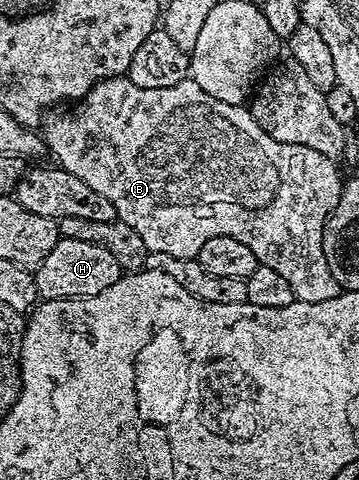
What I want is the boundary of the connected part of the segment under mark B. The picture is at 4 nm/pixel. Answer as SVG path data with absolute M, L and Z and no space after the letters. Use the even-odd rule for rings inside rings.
M128 78L100 80L91 88L90 93L73 105L74 112L66 112L58 116L50 125L45 125L44 139L49 155L55 156L57 163L64 170L76 174L80 182L88 182L96 194L104 194L108 202L116 210L118 219L124 221L140 238L144 238L147 253L159 252L172 254L172 258L192 260L197 257L200 246L208 242L208 238L227 236L237 238L256 254L259 264L272 266L276 274L286 279L288 286L292 286L295 300L312 302L328 302L339 294L336 278L332 278L332 270L328 270L328 258L324 258L324 242L322 235L326 229L326 219L330 217L338 200L334 196L306 196L304 194L304 156L302 150L308 146L290 144L290 158L294 176L298 176L298 196L292 186L284 192L284 196L220 196L220 174L224 168L248 172L260 172L254 178L262 178L264 188L264 174L272 174L272 182L276 178L276 166L270 162L266 154L266 168L256 168L256 148L260 140L254 140L246 134L246 130L232 130L232 122L224 116L246 116L249 107L240 104L229 104L212 98L212 94L204 94L193 78L180 81L176 86L168 86L164 90L144 90L133 84ZM224 152L232 154L232 160L224 158Z

